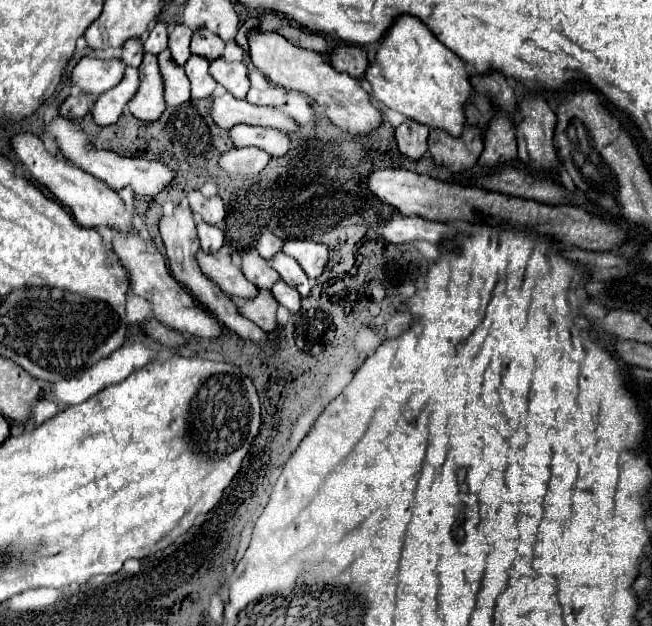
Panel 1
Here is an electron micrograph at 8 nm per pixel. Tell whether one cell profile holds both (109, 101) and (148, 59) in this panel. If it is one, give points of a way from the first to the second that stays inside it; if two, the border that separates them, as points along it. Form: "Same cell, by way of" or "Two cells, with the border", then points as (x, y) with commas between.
Two cells, with the border (125, 112), (127, 102), (129, 102), (129, 100), (133, 98), (134, 93), (137, 92), (138, 85), (140, 84), (140, 79), (138, 79), (138, 68)

